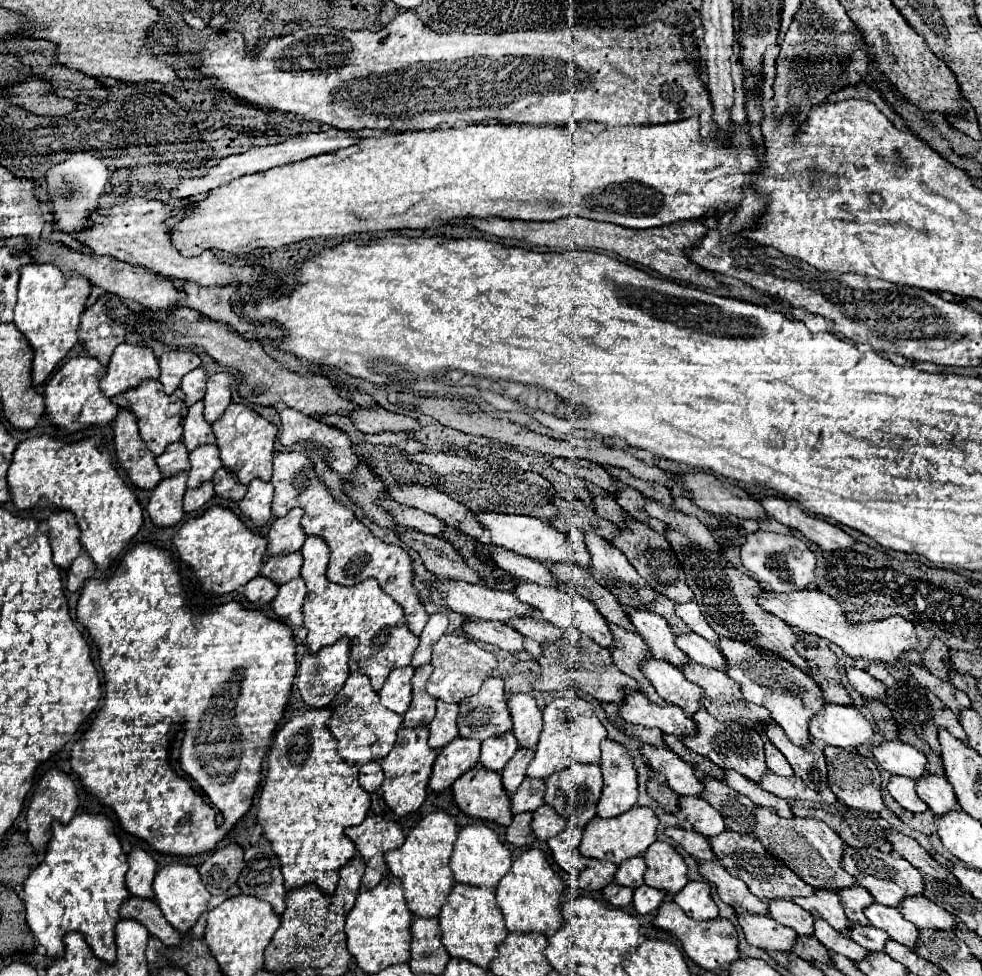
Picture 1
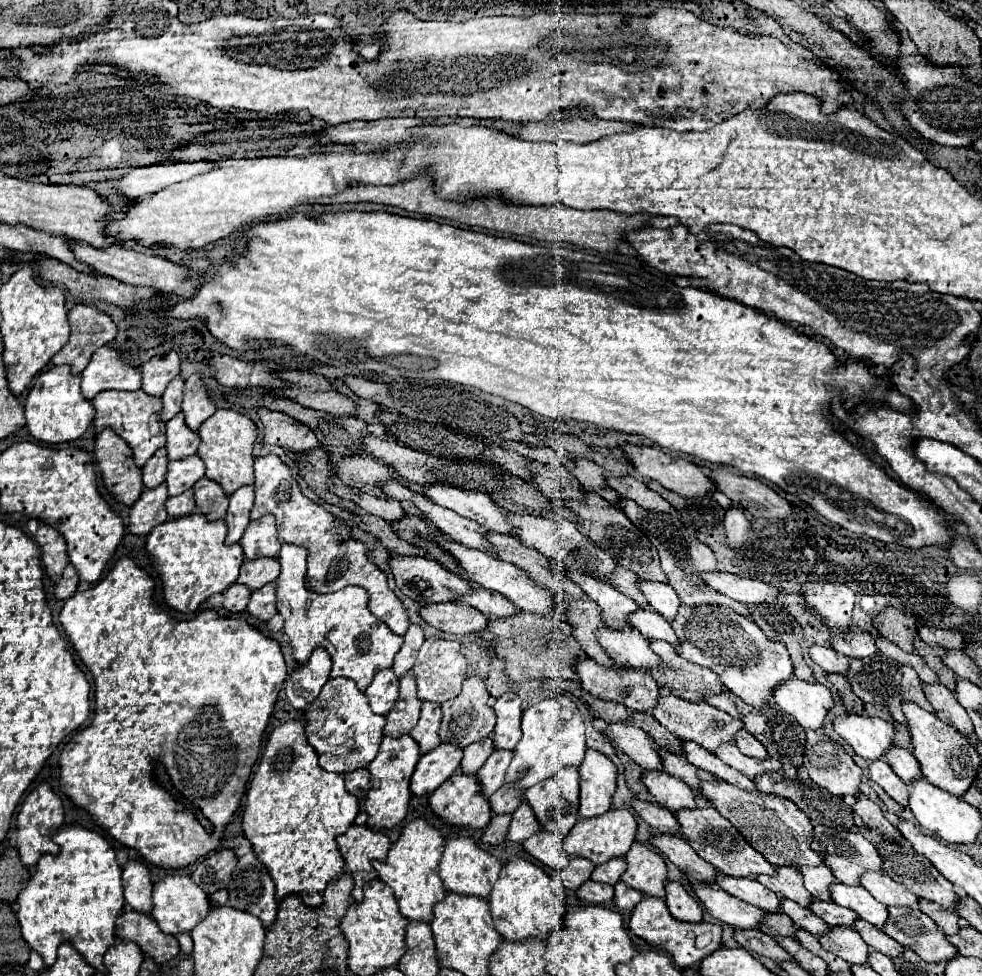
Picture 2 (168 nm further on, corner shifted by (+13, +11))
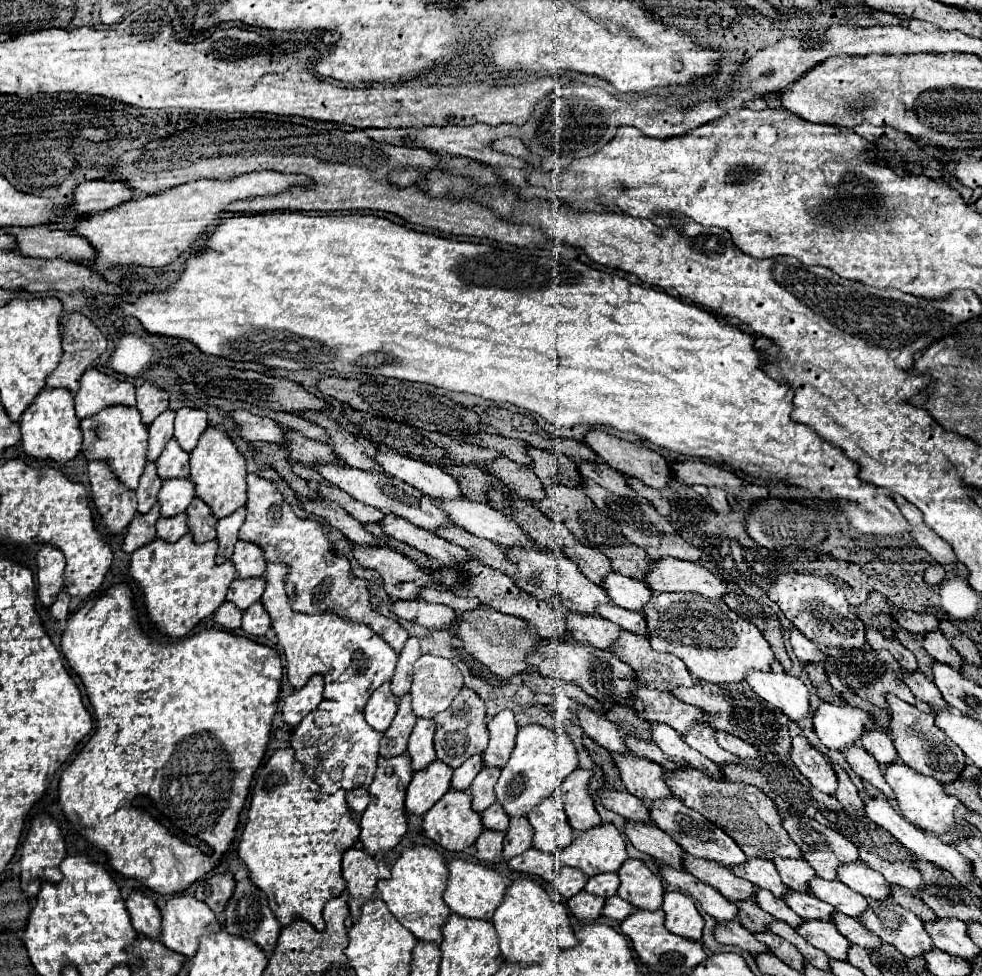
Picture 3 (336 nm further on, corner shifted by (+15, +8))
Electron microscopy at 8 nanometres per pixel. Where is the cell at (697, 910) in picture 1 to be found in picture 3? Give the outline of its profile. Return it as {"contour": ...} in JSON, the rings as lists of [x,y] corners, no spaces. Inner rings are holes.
{"contour":[[[679,891],[665,893],[663,911],[665,911],[665,927],[669,931],[689,939],[697,939],[697,941],[701,939],[701,929],[705,921],[699,915],[691,897]]]}

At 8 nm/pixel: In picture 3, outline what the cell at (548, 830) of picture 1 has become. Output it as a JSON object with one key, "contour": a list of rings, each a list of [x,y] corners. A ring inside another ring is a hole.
{"contour":[[[513,817],[503,841],[503,857],[511,859],[523,853],[525,849],[531,847],[531,841],[533,841],[533,829],[527,817]]]}

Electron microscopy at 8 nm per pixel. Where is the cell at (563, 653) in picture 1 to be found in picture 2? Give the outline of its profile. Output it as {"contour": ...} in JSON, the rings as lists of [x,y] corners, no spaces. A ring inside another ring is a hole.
{"contour":[[[517,612],[507,618],[491,618],[487,632],[493,634],[495,654],[505,662],[505,674],[513,682],[525,682],[531,678],[567,678],[577,680],[573,670],[575,658],[581,658],[585,652],[575,642],[571,626],[553,616],[541,616],[531,612]]]}

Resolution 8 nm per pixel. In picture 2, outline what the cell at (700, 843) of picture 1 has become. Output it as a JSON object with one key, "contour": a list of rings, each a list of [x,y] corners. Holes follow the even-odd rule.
{"contour":[[[631,800],[629,806],[653,828],[653,832],[679,836],[679,822],[673,816],[673,812],[669,812],[667,808],[655,802],[643,802],[643,800]]]}

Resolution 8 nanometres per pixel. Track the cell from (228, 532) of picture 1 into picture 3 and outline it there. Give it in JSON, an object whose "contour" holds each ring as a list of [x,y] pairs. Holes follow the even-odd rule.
{"contour":[[[191,533],[183,535],[175,543],[153,539],[133,553],[129,573],[143,589],[147,613],[161,633],[167,633],[169,637],[183,637],[225,601],[227,589],[235,579],[235,567],[231,561],[217,565],[215,555],[217,539],[193,543]]]}

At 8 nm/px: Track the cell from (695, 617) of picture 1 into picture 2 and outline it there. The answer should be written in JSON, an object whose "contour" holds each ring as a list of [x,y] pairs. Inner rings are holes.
{"contour":[[[639,580],[639,590],[647,598],[647,604],[651,606],[651,610],[659,612],[667,620],[675,618],[679,606],[681,606],[681,600],[675,594],[675,590],[671,590],[669,584],[657,584],[657,582]]]}

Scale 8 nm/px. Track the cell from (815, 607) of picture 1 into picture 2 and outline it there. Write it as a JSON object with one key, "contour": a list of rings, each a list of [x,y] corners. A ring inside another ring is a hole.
{"contour":[[[703,572],[699,574],[699,578],[703,578],[707,586],[713,586],[713,590],[717,590],[719,594],[725,594],[737,602],[745,602],[751,606],[775,600],[775,596],[781,594],[779,588],[775,588],[773,584],[765,584],[761,580],[741,578],[725,572]]]}

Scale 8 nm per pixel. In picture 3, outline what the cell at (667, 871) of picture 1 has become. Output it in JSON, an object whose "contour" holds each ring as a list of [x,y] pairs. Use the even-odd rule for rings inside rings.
{"contour":[[[627,859],[617,875],[621,879],[617,893],[623,899],[631,901],[637,909],[661,909],[665,893],[661,879],[641,859]]]}

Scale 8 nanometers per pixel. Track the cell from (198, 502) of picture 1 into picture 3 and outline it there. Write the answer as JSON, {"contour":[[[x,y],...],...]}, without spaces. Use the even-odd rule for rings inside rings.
{"contour":[[[179,513],[177,517],[159,517],[157,521],[157,537],[165,541],[177,541],[189,531],[187,513]]]}

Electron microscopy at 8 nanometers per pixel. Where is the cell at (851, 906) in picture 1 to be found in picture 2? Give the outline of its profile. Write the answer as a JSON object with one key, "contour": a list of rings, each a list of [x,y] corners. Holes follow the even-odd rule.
{"contour":[[[819,864],[819,866],[815,866],[815,868],[811,868],[811,866],[801,866],[801,868],[797,868],[799,872],[801,872],[801,876],[803,876],[803,884],[805,884],[805,888],[807,888],[807,892],[813,896],[813,898],[817,898],[817,900],[831,900],[829,898],[829,886],[835,882],[835,876],[833,876],[833,872],[825,866],[825,864]]]}

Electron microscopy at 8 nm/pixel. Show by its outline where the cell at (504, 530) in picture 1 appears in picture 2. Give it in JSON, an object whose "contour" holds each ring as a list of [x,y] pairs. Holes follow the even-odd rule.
{"contour":[[[431,484],[423,486],[421,492],[433,500],[435,504],[449,508],[469,520],[479,522],[481,526],[489,528],[491,532],[501,532],[501,534],[511,534],[511,524],[505,520],[505,510],[495,506],[491,498],[483,492],[475,490],[457,490],[445,484]]]}

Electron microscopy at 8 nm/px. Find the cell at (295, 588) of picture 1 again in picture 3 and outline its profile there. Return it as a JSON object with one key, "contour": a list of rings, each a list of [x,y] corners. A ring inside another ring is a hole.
{"contour":[[[261,601],[253,603],[251,607],[247,607],[243,611],[243,629],[249,633],[249,635],[265,635],[265,631],[269,629],[271,621],[269,621],[269,613],[263,609]]]}

